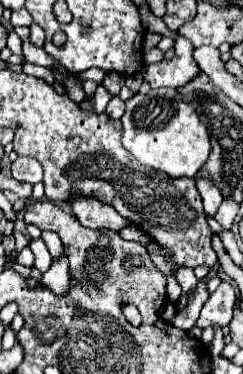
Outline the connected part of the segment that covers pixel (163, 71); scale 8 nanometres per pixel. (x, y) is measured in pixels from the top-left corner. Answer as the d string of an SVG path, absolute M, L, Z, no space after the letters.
M184 36L176 38L174 48L176 54L172 60L162 60L142 68L142 76L146 82L150 82L152 88L160 88L160 86L178 88L182 84L188 84L200 72L198 64L192 58L194 48Z

